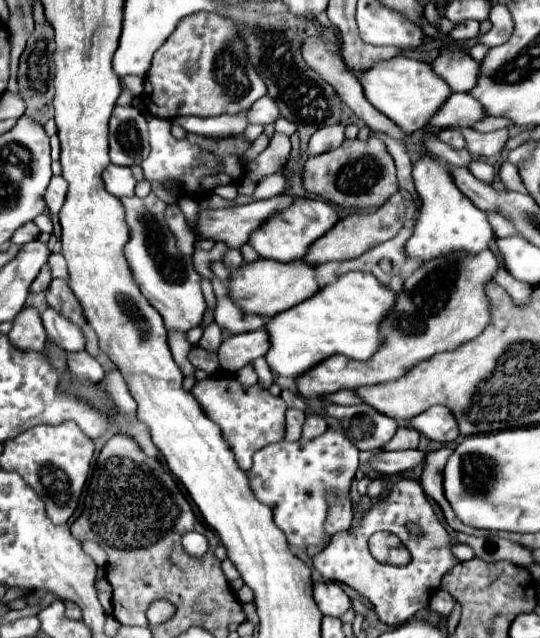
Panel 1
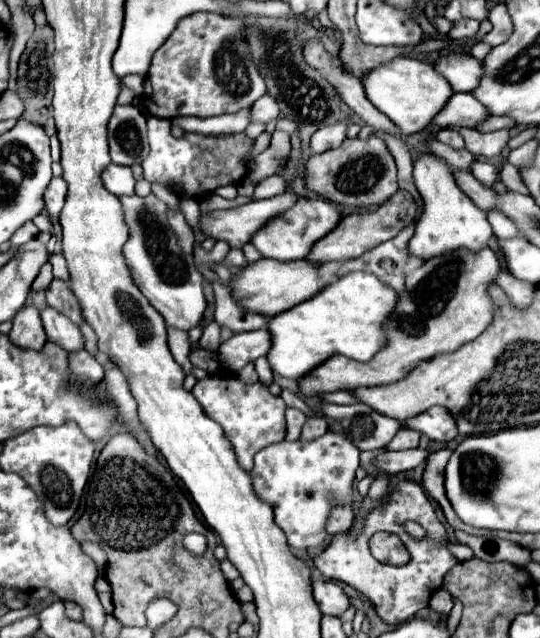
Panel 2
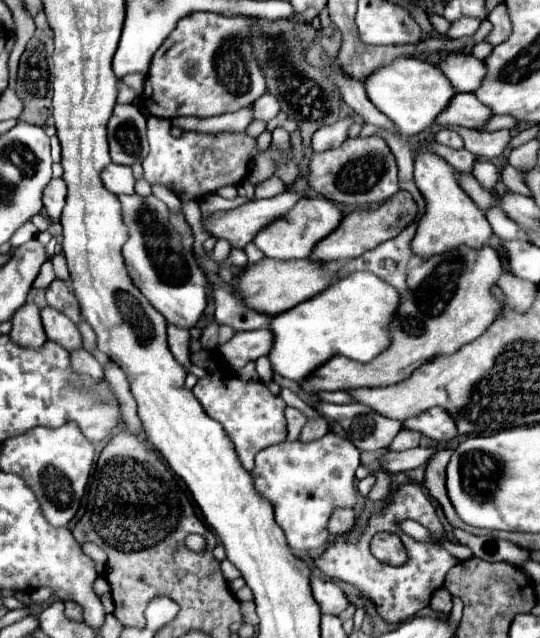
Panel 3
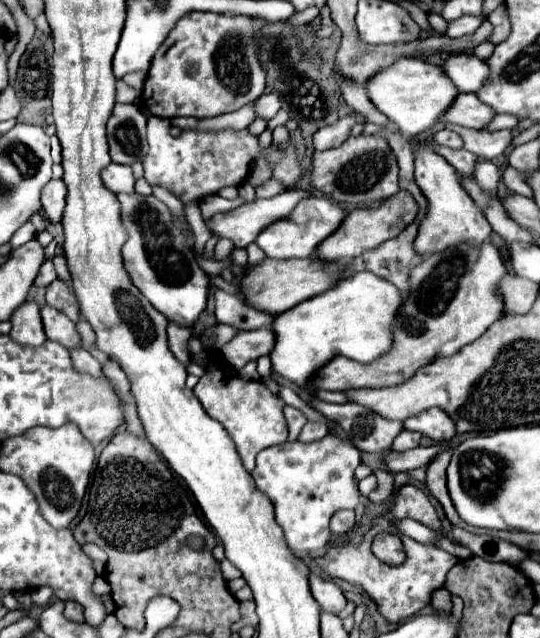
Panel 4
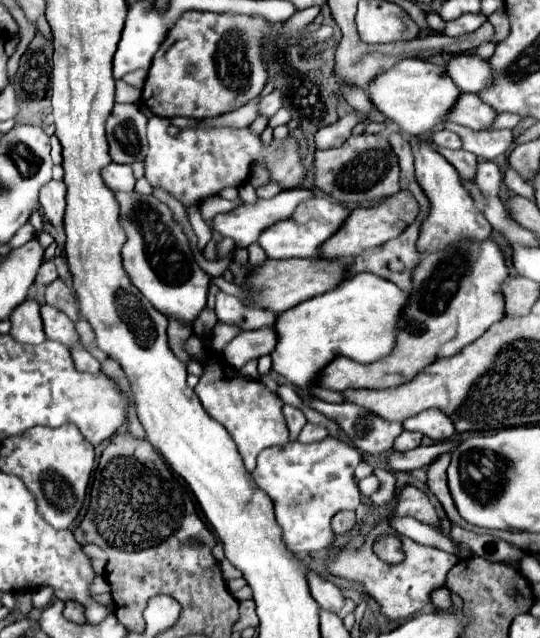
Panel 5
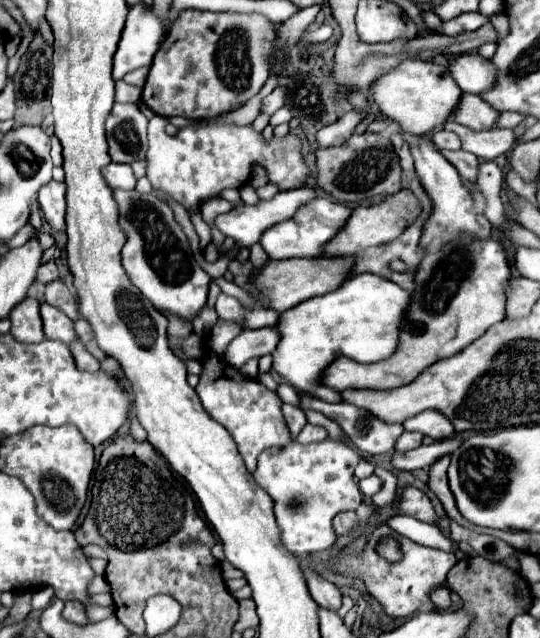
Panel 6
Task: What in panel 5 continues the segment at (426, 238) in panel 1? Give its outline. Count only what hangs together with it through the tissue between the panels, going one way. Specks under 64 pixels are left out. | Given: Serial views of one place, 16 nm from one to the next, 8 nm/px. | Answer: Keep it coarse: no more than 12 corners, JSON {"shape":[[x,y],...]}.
{"shape":[[428,142],[412,144],[430,200],[416,250],[488,240],[492,226],[456,168]]}

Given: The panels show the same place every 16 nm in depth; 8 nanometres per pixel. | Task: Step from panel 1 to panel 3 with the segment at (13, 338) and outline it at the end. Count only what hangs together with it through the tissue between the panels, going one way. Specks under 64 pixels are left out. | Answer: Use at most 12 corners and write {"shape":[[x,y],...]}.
{"shape":[[24,304],[12,318],[10,340],[24,348],[46,342],[40,312]]}

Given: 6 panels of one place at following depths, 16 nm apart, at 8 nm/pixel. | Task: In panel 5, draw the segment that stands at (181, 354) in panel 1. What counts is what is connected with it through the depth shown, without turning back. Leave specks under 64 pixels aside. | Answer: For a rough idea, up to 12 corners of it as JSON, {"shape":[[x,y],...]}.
{"shape":[[168,324],[170,350],[180,362],[187,363],[184,342],[192,330],[180,324]]}

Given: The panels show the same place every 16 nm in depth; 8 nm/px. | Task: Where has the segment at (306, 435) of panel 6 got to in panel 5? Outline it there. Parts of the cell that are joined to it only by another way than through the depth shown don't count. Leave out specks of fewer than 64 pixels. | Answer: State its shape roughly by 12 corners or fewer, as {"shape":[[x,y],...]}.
{"shape":[[306,424],[300,442],[316,442],[328,436],[324,424]]}

